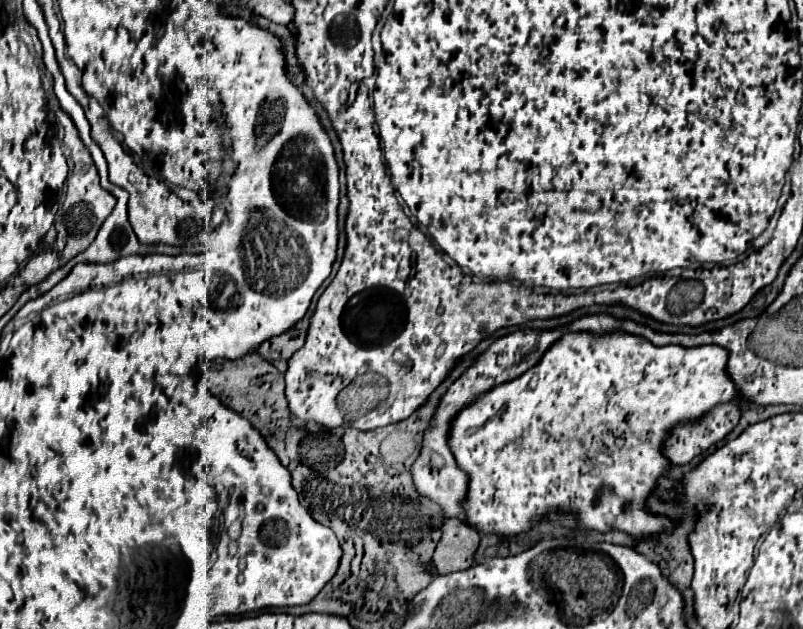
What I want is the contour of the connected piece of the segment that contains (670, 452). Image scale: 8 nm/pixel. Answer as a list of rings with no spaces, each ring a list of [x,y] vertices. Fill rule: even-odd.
[[[680,425],[680,429],[674,429],[666,439],[664,453],[674,465],[686,465],[726,435],[728,433],[692,433],[690,425]]]

